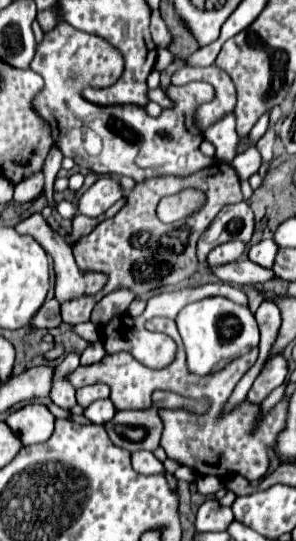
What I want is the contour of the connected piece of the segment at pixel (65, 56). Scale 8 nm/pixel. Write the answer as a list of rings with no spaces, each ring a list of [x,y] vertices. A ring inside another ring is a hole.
[[[58,24],[58,28],[44,34],[44,42],[38,46],[30,68],[44,78],[44,90],[36,96],[34,106],[54,128],[54,144],[78,166],[96,174],[130,176],[136,184],[162,176],[186,178],[202,168],[214,166],[214,158],[200,152],[202,132],[196,124],[198,106],[214,100],[212,84],[190,82],[186,86],[166,86],[164,92],[174,104],[162,108],[158,118],[148,116],[146,110],[136,104],[96,106],[86,102],[86,98],[82,98],[84,88],[108,87],[120,78],[124,68],[122,54],[118,54],[110,42],[100,40],[100,36],[80,32],[70,24]],[[86,130],[94,130],[102,138],[102,152],[98,158],[90,158],[82,148]]]

